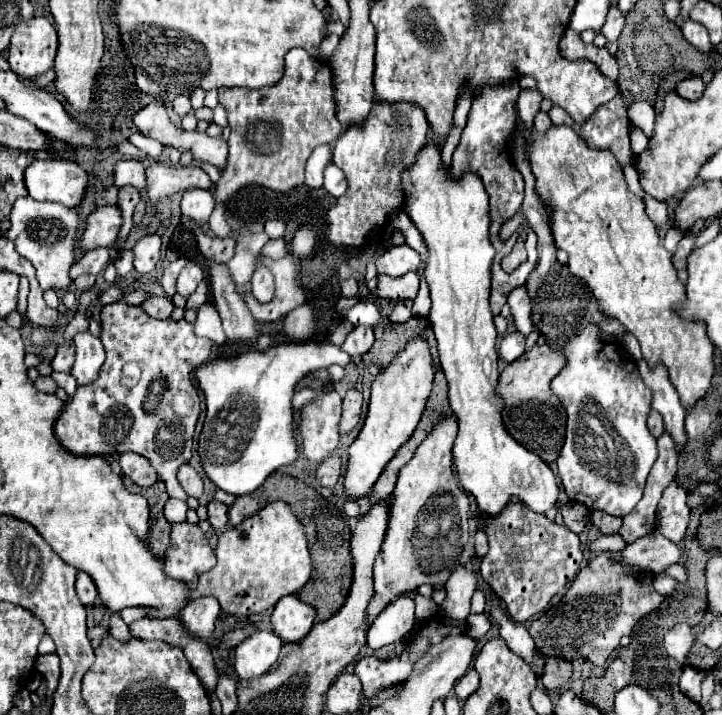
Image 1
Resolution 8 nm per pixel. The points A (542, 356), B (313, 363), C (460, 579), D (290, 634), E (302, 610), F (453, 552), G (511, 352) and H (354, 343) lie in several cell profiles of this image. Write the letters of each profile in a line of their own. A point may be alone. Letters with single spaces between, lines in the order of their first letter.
A
B
C
D E
F
G
H

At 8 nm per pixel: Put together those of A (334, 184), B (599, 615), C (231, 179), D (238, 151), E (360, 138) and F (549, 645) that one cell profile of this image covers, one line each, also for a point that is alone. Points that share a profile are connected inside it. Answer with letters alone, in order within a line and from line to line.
A
B F
C D
E

